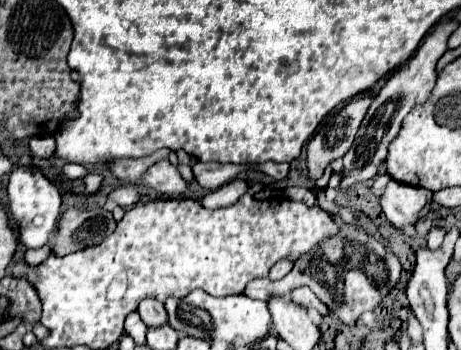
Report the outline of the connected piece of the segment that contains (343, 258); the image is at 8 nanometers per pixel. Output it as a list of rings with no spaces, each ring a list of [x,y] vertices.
[[[342,221],[336,223],[340,227],[338,237],[328,239],[326,243],[322,243],[322,247],[314,247],[314,251],[308,251],[306,255],[300,255],[298,263],[294,263],[294,269],[286,277],[282,277],[280,281],[270,281],[268,277],[252,279],[242,293],[252,299],[266,301],[270,293],[288,295],[292,289],[306,285],[322,299],[322,303],[328,305],[328,309],[342,323],[356,323],[356,319],[364,311],[376,309],[380,299],[388,295],[388,291],[398,283],[400,261],[364,229],[346,225]]]

